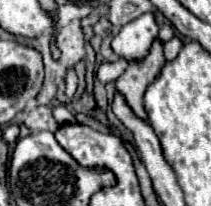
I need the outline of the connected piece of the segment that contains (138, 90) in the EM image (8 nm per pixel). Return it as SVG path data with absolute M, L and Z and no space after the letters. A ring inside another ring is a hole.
M154 39L148 55L144 59L136 59L130 61L130 65L126 67L126 71L116 79L116 89L120 89L120 93L124 93L124 97L128 97L128 105L132 105L132 111L138 117L146 119L146 111L144 111L144 89L156 79L156 73L160 71L160 65L164 65L164 53L162 53L162 41Z

